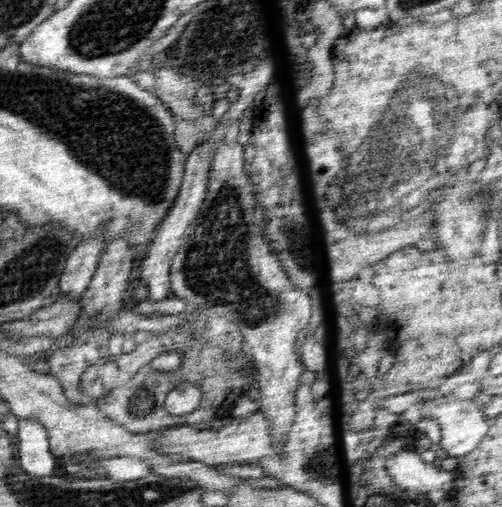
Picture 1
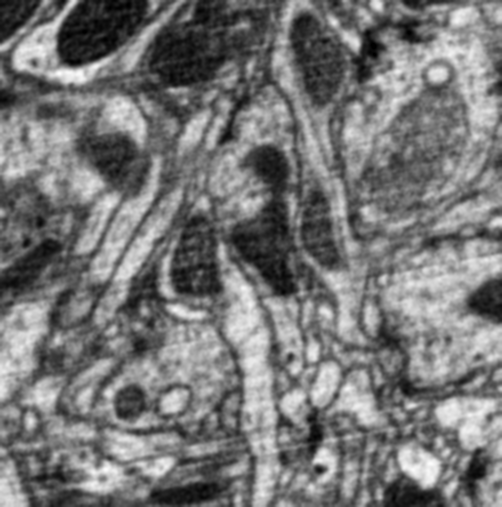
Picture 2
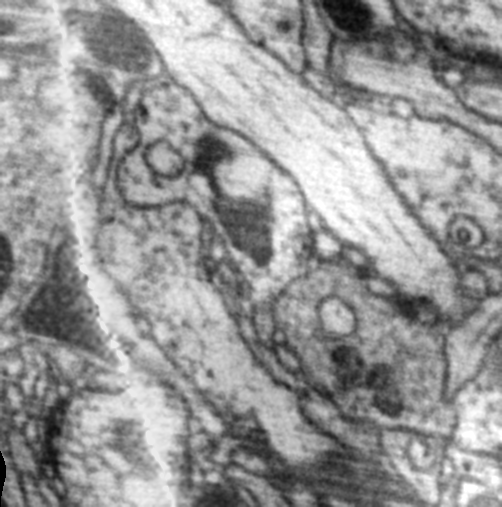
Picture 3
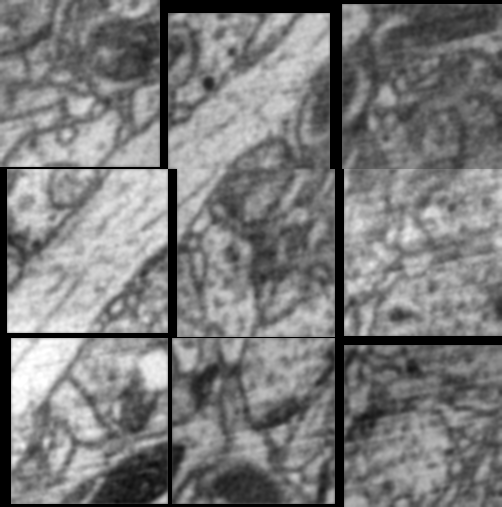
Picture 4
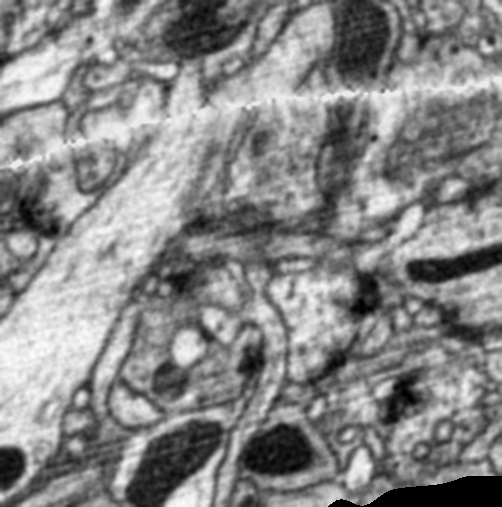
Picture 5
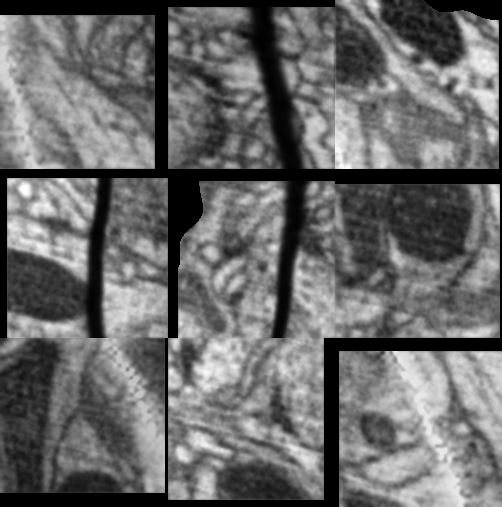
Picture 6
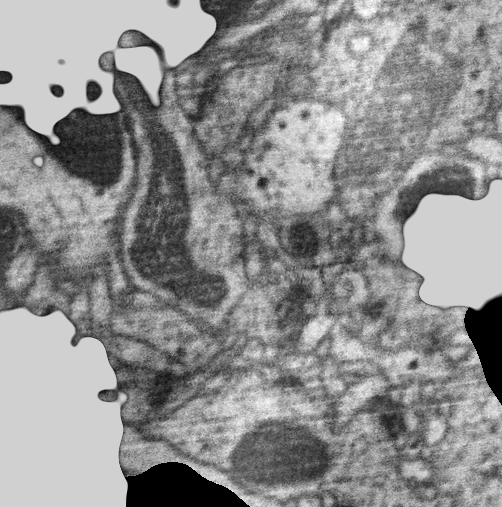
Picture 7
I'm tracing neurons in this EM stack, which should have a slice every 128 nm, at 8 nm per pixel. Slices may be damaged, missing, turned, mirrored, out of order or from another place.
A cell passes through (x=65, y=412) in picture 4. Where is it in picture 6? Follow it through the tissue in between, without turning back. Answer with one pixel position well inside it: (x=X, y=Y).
(x=400, y=467)

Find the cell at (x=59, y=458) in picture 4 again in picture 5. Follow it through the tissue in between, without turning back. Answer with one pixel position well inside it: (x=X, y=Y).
(x=105, y=371)

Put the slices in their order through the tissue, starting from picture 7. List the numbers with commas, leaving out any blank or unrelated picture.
7, 1, 2, 6, 5, 4, 3

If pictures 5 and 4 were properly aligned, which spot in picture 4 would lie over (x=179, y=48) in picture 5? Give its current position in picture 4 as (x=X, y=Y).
(x=138, y=76)

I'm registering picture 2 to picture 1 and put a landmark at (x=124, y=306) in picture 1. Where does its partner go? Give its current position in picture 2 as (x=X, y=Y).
(x=112, y=308)

